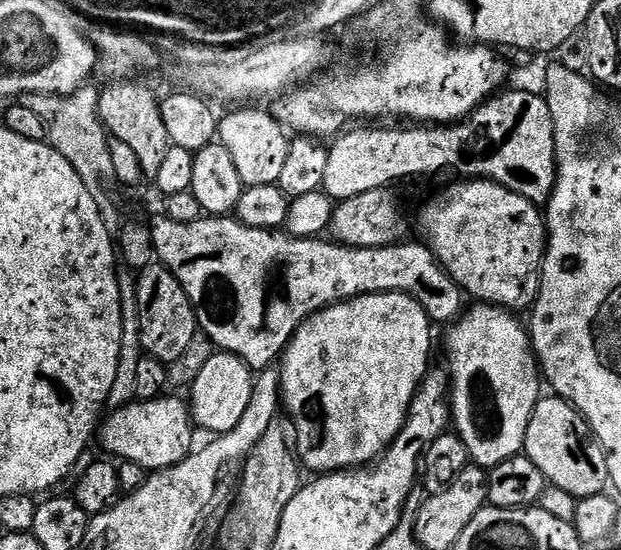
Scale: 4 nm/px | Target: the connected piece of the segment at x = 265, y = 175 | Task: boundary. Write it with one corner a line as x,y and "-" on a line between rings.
237,107
234,113
222,116
219,121
219,142
230,152
232,162
245,187
276,185
287,160
291,140
286,126
272,112
253,107

